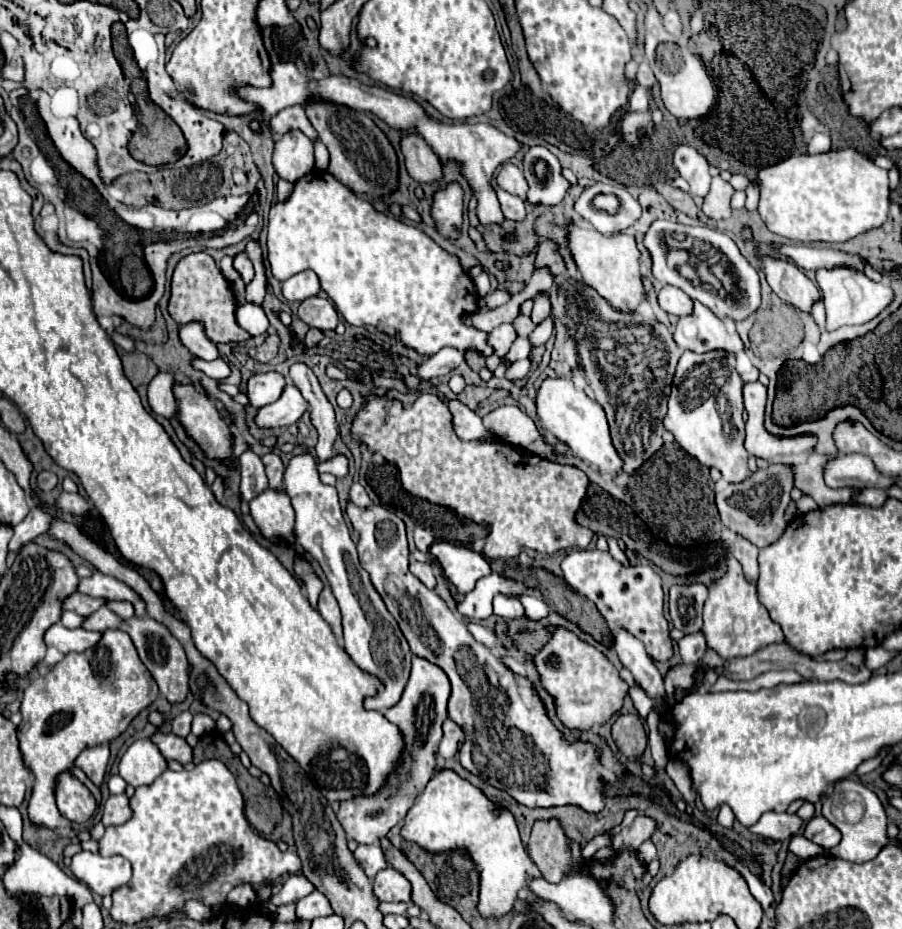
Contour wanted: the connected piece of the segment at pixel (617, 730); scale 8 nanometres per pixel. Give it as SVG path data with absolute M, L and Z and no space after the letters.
M619 715L613 723L613 739L623 739L625 757L639 761L647 747L647 733L637 715Z

